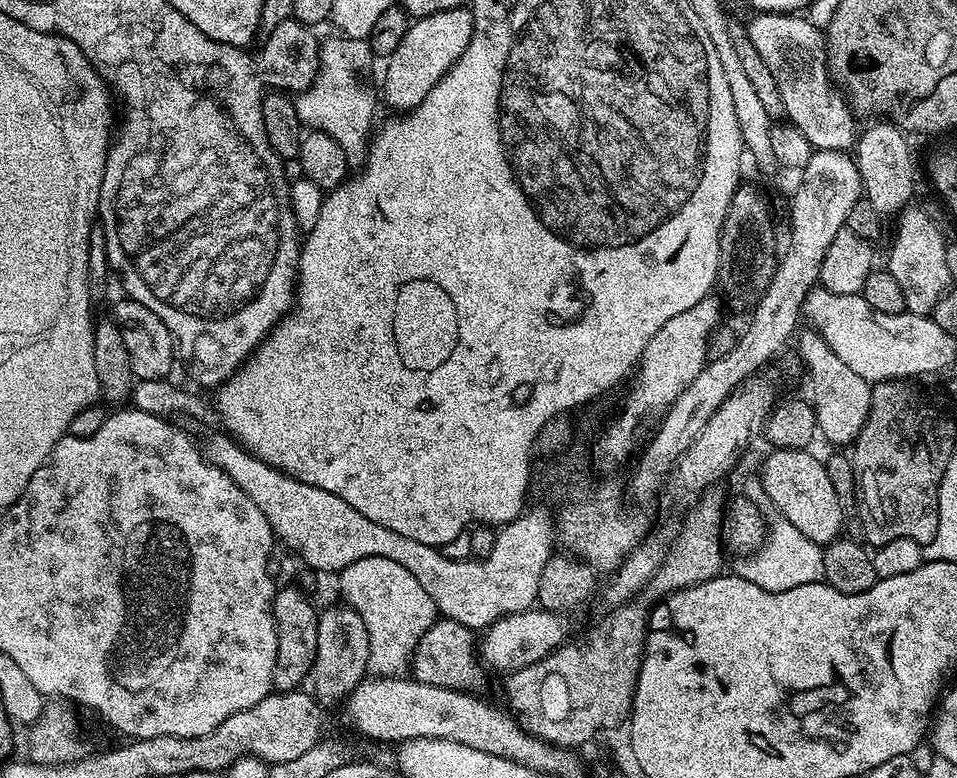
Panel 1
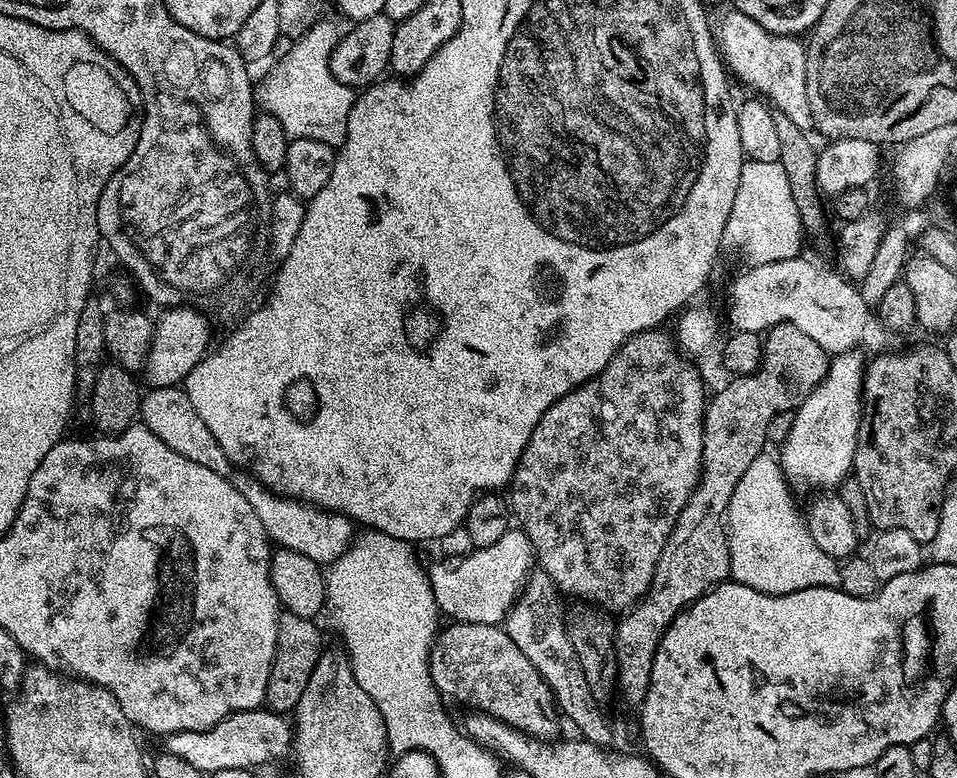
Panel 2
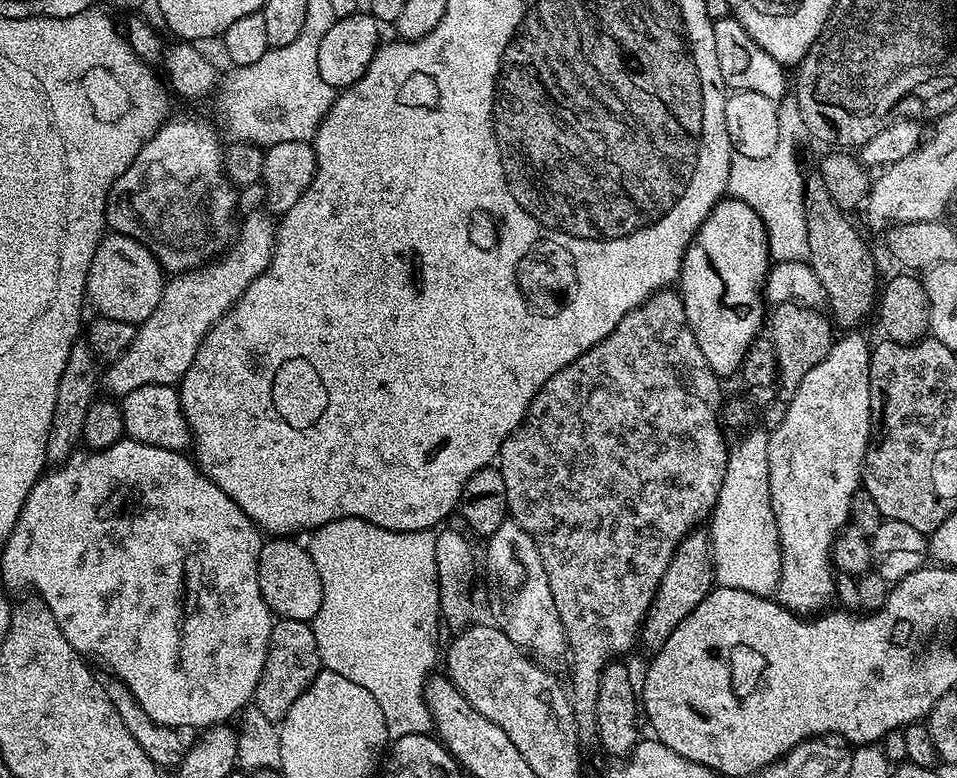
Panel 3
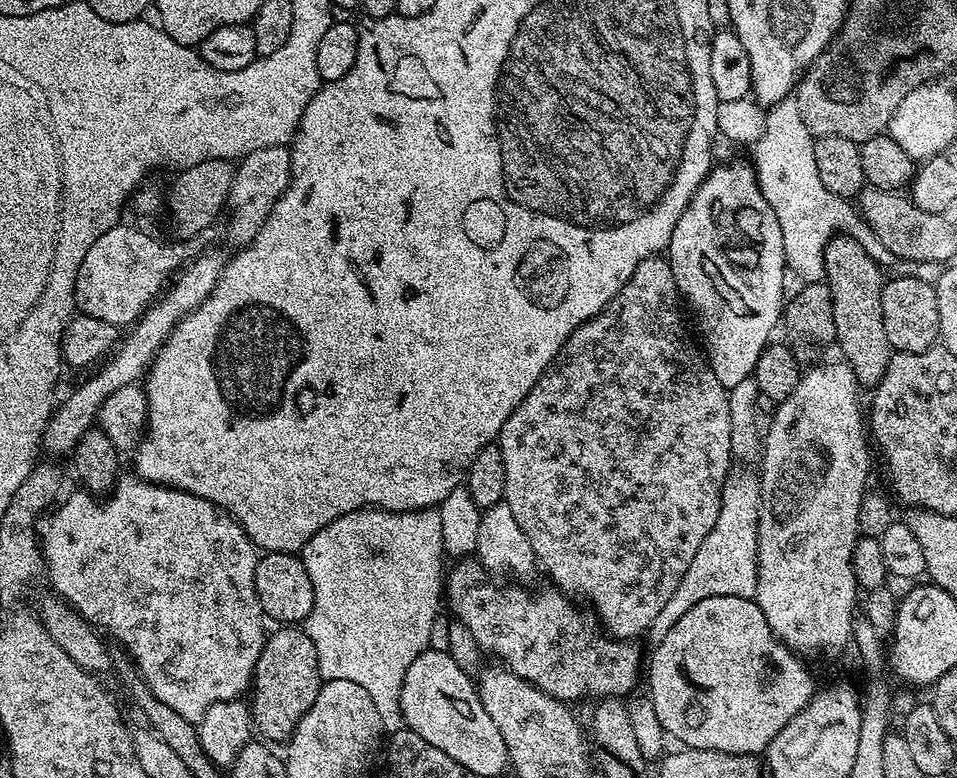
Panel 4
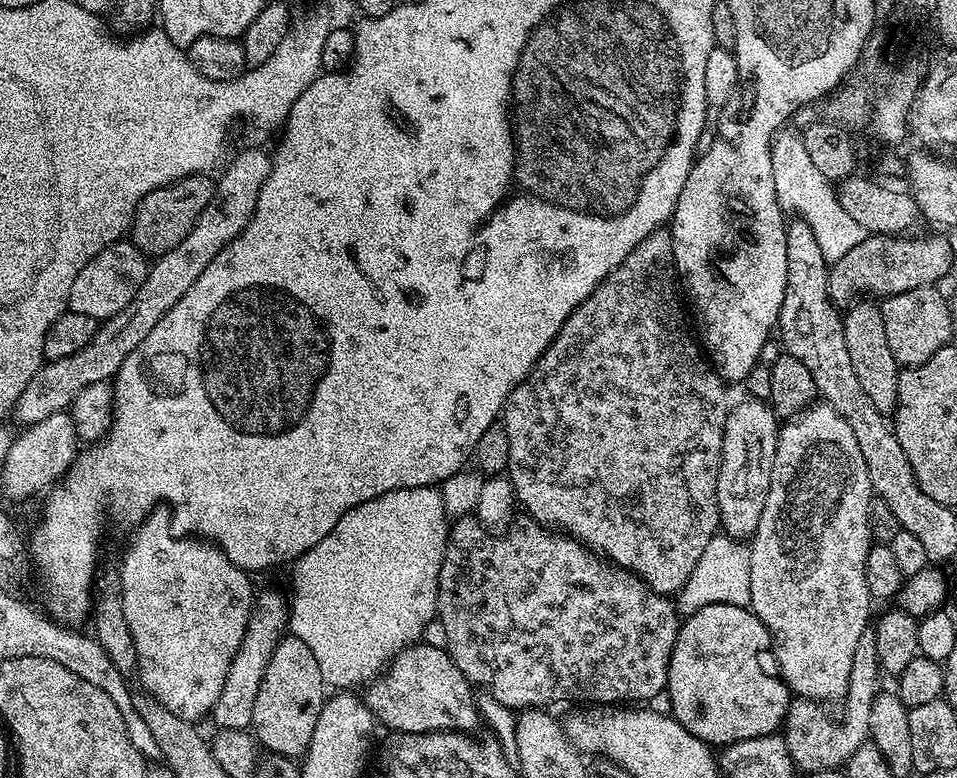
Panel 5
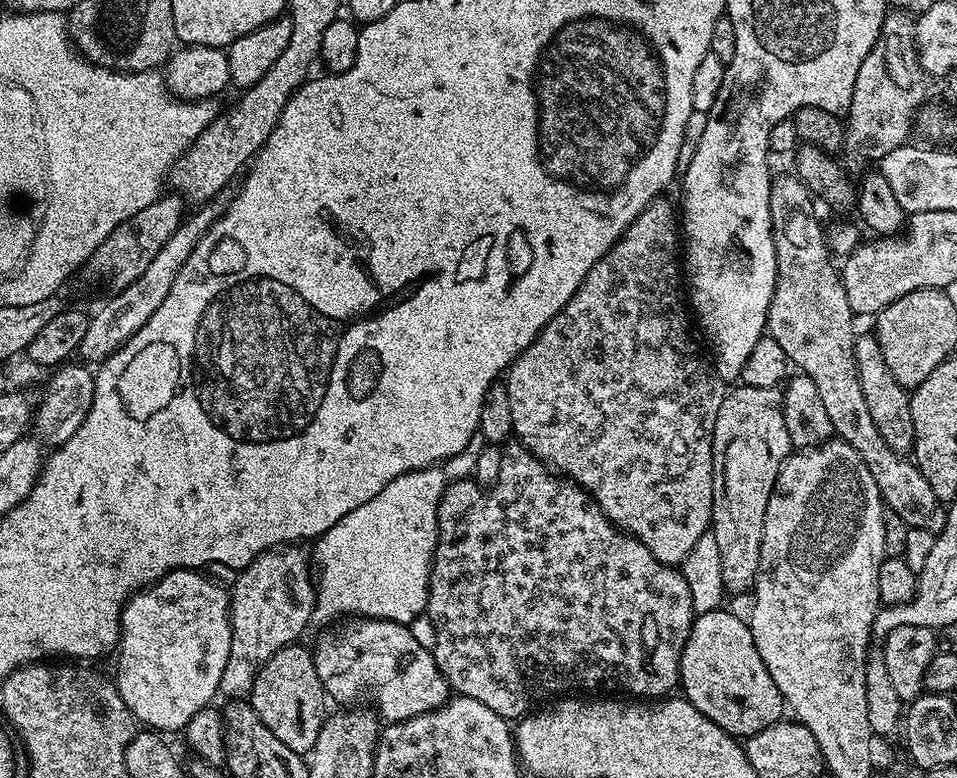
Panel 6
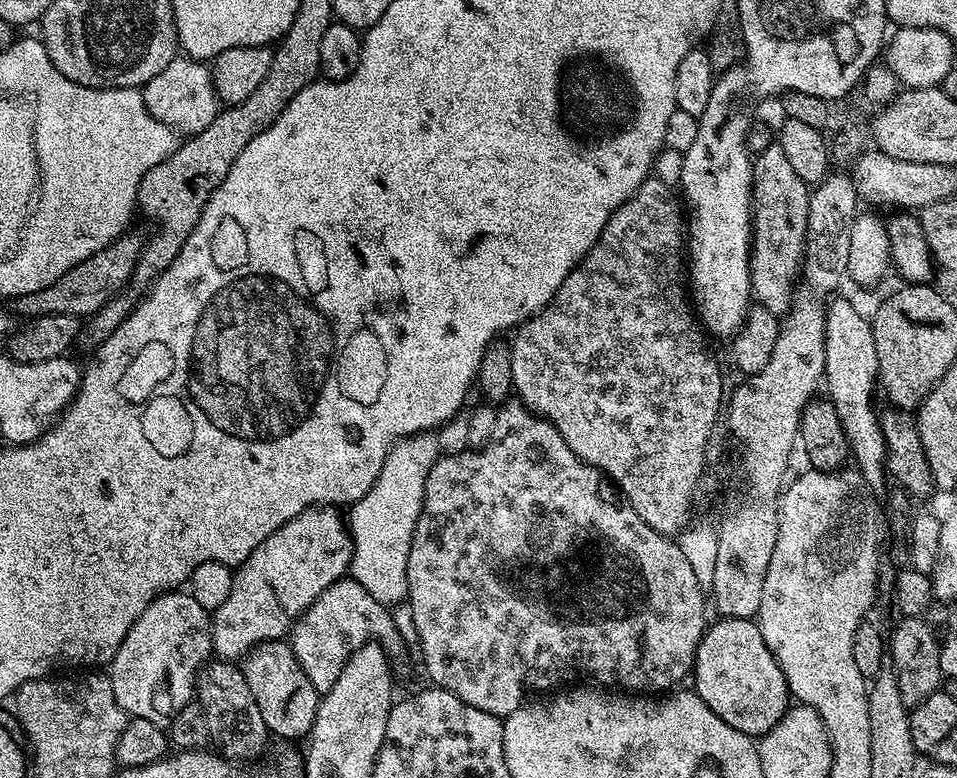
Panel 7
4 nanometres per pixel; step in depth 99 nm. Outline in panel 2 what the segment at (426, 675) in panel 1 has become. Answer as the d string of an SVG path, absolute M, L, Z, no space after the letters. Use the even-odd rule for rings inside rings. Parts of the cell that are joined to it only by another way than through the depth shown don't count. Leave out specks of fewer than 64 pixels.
M452 622L437 635L428 656L430 678L441 697L465 704L465 709L479 710L487 716L505 720L538 740L551 741L557 735L556 724L548 715L554 712L552 691L534 670L530 658L510 642L498 624L461 624Z

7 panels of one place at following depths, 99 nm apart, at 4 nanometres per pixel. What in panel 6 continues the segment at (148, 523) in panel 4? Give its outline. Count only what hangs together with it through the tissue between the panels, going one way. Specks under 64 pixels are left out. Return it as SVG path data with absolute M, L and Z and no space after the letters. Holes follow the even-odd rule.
M174 568L162 579L140 589L120 616L120 661L116 664L114 683L122 702L145 729L161 734L179 733L198 714L217 699L222 670L230 658L232 619L228 616L230 596L200 570Z

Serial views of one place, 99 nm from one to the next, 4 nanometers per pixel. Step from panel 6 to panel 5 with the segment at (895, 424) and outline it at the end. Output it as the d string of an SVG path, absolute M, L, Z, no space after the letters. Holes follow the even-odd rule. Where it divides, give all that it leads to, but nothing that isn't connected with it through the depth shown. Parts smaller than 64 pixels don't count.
M860 298L847 311L843 313L844 333L846 334L846 351L849 352L850 362L854 365L854 375L862 385L866 398L874 402L874 410L885 414L895 413L898 378L902 368L897 364L894 354L890 354L890 345L886 342L886 326L882 326L879 303L868 298Z

